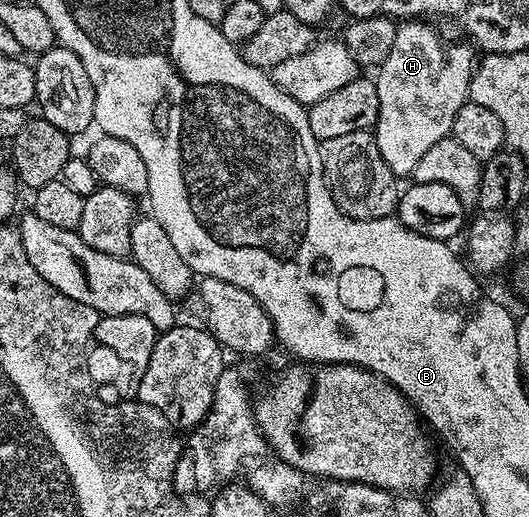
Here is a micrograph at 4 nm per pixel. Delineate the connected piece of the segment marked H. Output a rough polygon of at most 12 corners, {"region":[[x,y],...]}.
{"region":[[400,23],[374,77],[373,135],[410,177],[451,136],[476,49]]}

